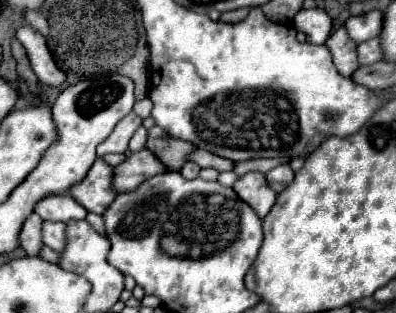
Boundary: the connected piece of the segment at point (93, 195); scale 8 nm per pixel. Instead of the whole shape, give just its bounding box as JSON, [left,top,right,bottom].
[69,159,117,213]

